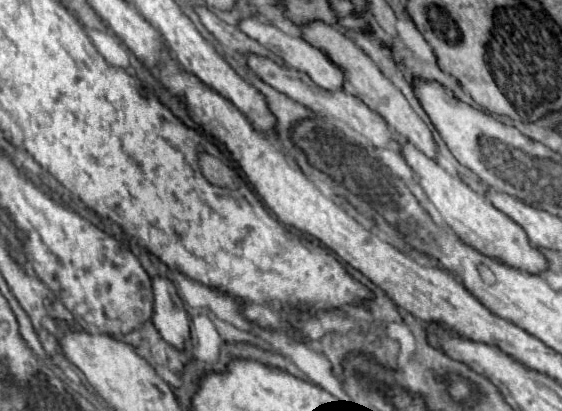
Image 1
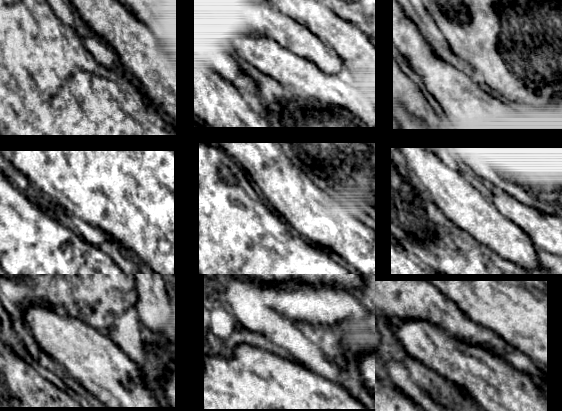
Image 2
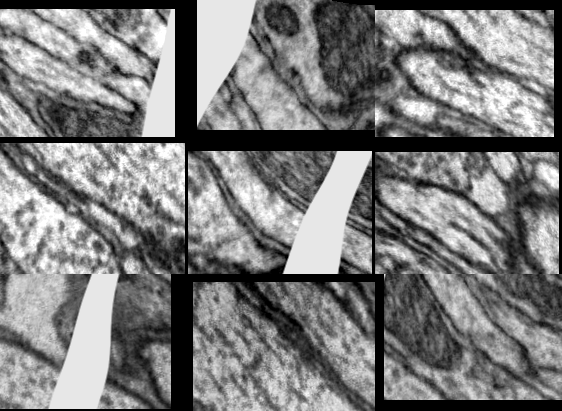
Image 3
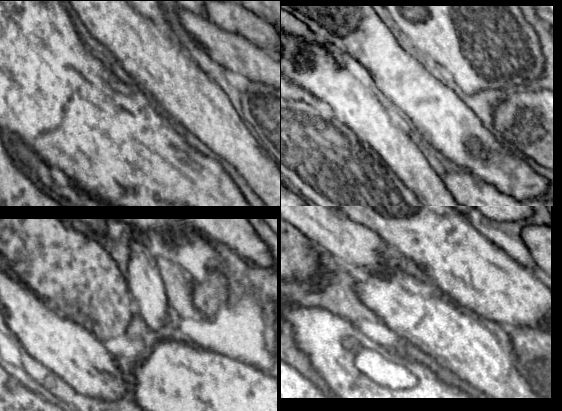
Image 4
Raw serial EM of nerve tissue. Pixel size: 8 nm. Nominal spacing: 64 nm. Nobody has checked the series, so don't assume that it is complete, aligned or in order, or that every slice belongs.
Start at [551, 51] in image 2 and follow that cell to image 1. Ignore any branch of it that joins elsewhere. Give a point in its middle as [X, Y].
[510, 55]

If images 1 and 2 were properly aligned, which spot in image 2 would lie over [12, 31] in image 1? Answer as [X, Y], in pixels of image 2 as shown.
[0, 29]

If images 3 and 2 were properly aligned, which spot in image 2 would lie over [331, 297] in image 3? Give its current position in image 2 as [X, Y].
[147, 31]

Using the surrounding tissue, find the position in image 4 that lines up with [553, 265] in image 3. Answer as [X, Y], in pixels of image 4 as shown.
[174, 404]

